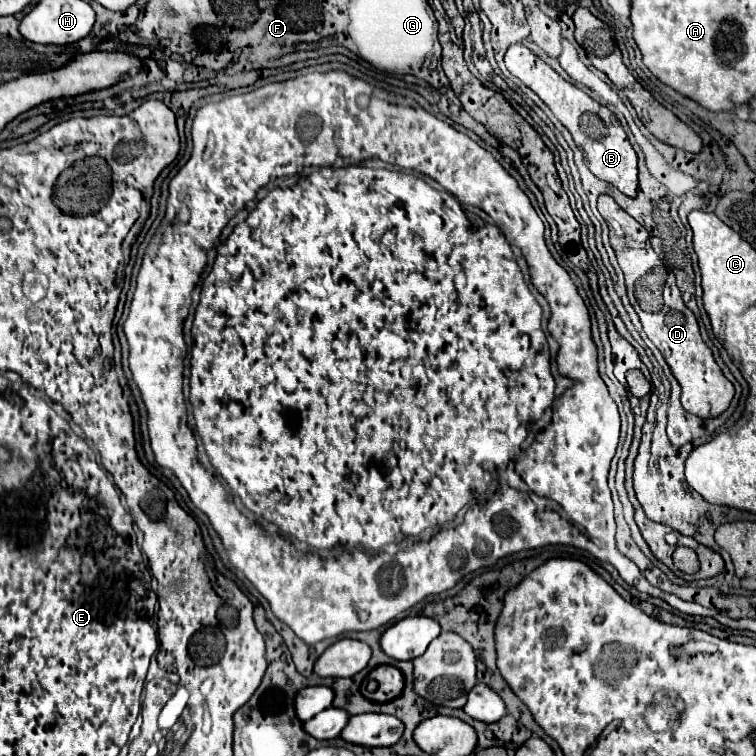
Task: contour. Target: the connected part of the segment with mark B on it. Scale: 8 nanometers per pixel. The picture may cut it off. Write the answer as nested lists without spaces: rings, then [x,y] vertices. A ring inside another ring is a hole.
[[[514,44],[508,48],[504,56],[506,68],[522,80],[528,88],[532,88],[540,100],[552,110],[552,114],[568,128],[572,134],[576,146],[584,152],[586,164],[594,176],[600,180],[606,180],[608,184],[616,186],[626,196],[636,196],[638,188],[638,156],[628,142],[628,136],[620,124],[620,120],[602,104],[592,100],[588,94],[584,94],[580,88],[564,80],[558,72],[554,72],[542,58],[538,58],[532,50],[528,50],[524,44]]]

